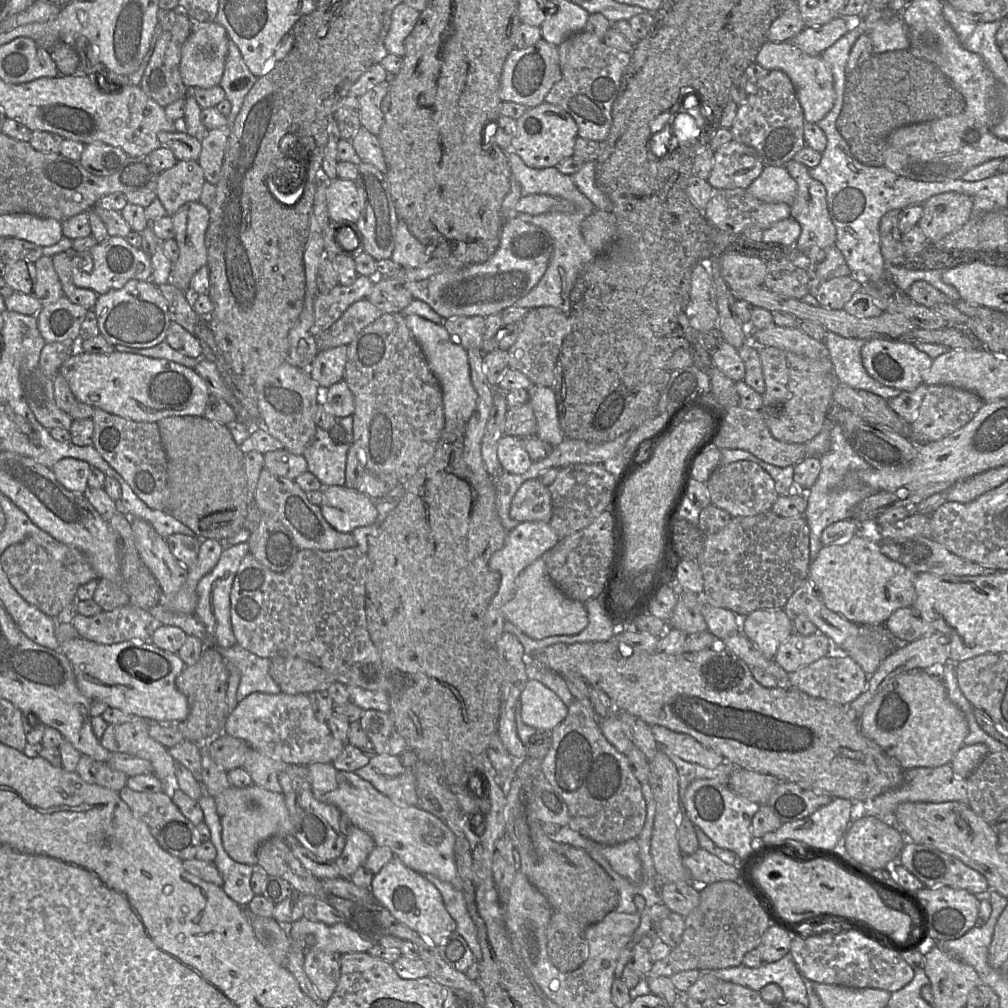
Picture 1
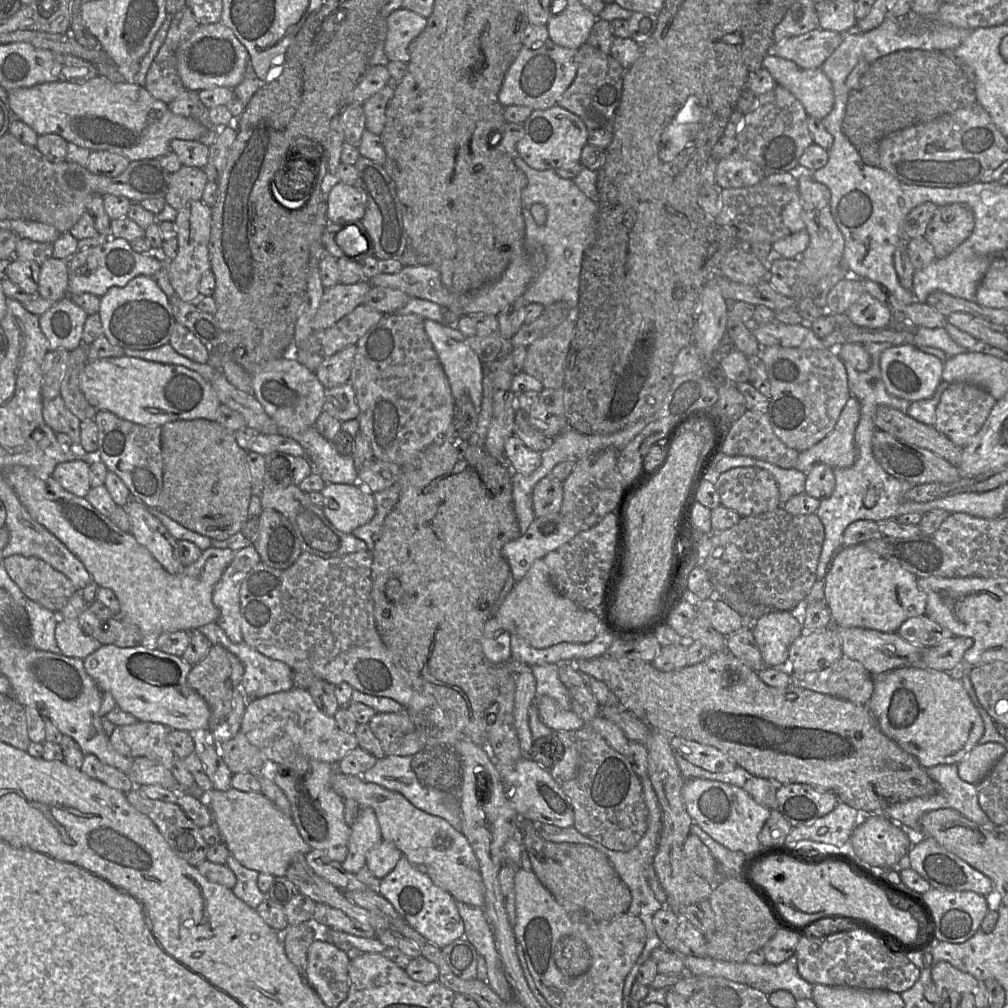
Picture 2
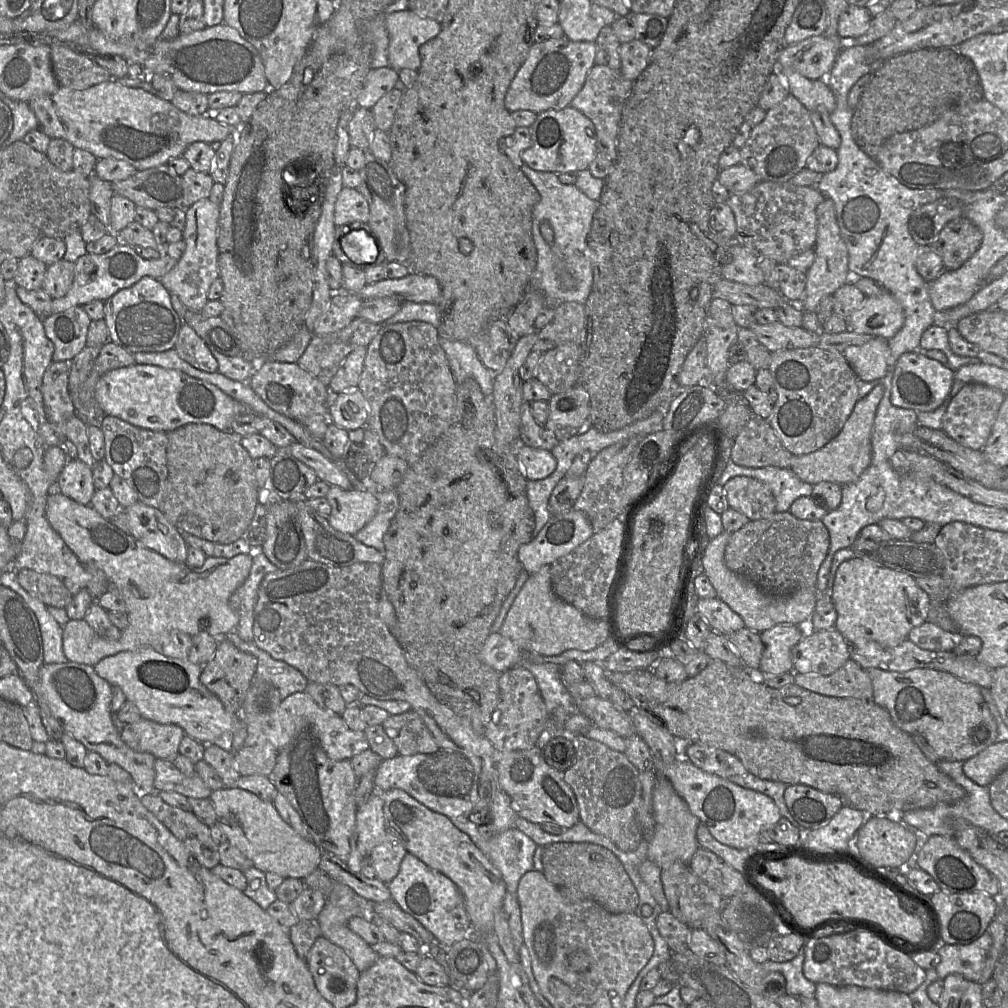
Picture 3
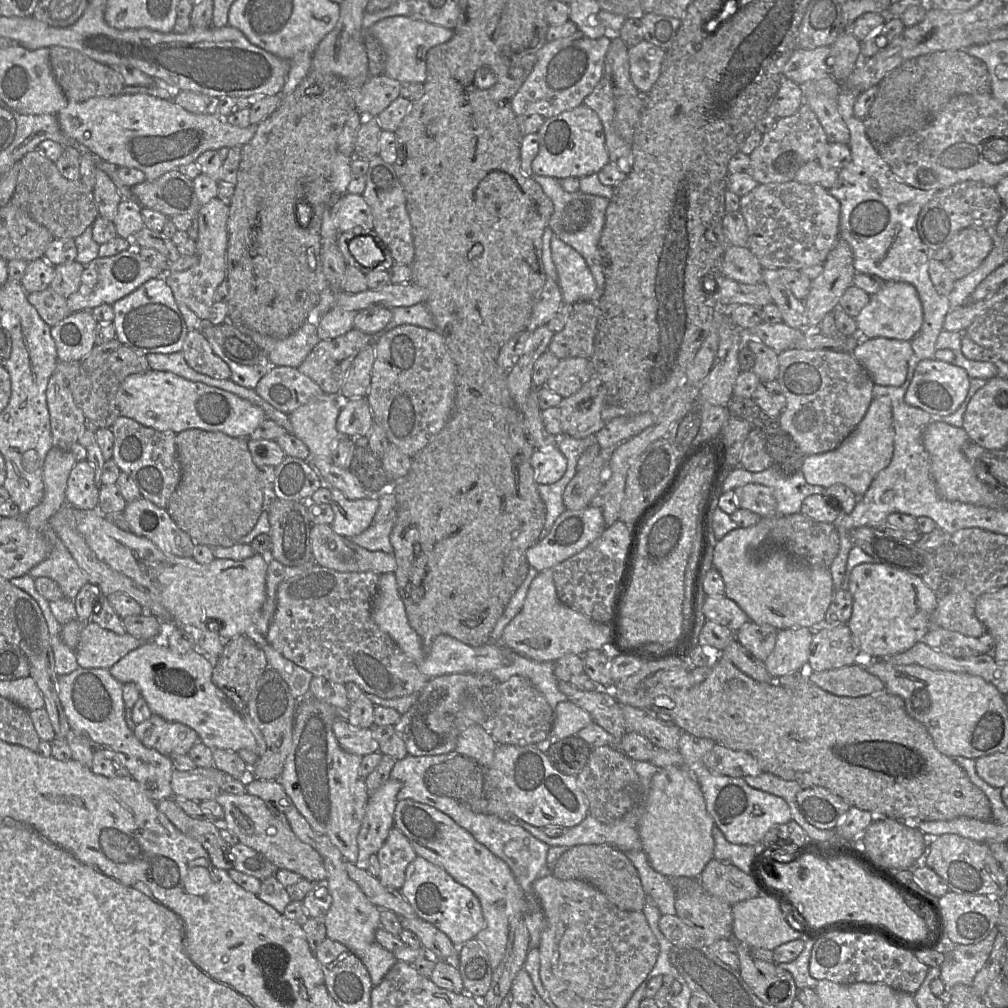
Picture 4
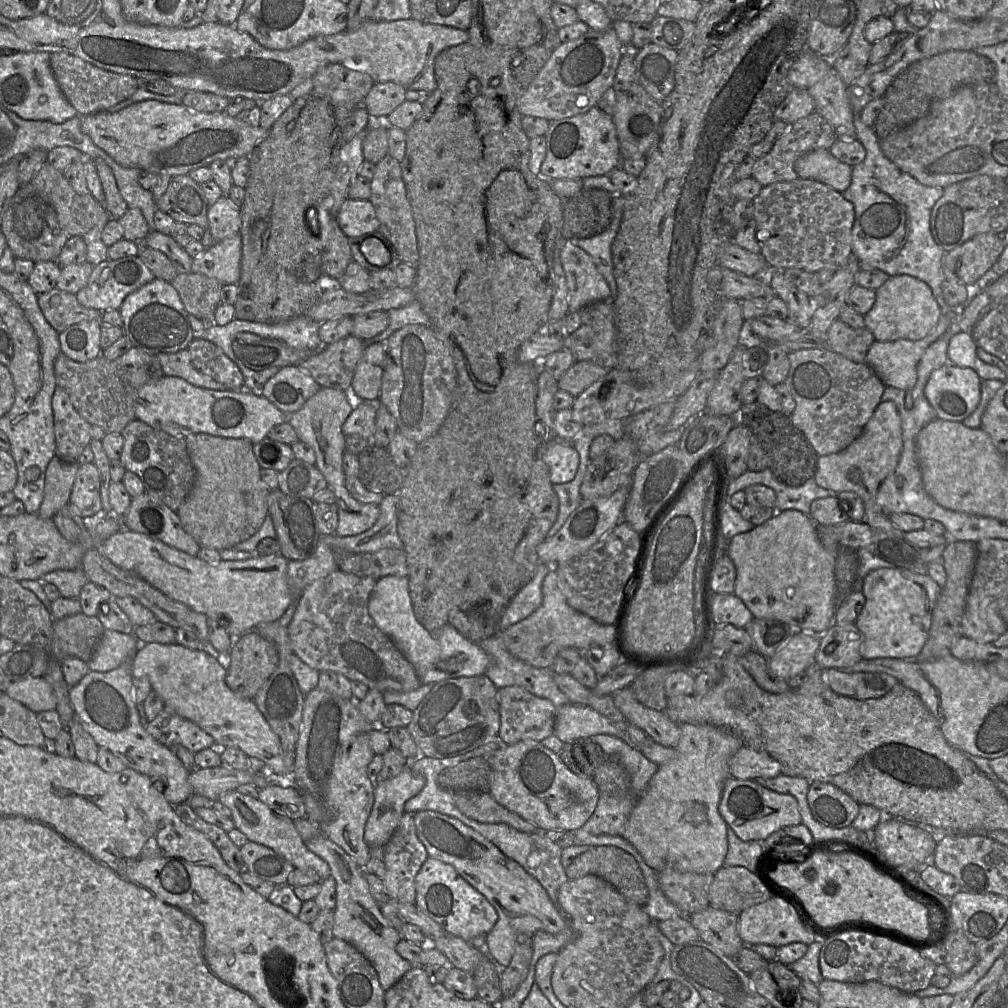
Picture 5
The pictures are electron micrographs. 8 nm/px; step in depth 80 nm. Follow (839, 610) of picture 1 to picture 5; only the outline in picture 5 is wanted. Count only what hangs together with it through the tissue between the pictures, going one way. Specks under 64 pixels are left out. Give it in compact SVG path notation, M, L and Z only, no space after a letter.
M879 568L869 572L863 579L858 577L858 579L856 580L856 588L854 591L861 591L865 596L865 605L855 622L855 625L863 635L863 643L861 645L861 655L864 659L875 659L875 658L906 659L909 657L916 657L921 653L928 639L928 634L932 622L932 611L935 607L935 604L941 592L941 587L928 574L915 573L908 570L894 568Z

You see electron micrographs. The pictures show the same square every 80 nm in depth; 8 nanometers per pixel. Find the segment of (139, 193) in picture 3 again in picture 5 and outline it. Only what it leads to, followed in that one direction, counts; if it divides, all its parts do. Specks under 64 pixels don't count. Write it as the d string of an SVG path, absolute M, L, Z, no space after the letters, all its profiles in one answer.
M188 175L172 176L165 193L155 201L157 209L175 221L208 229L208 203L200 185Z

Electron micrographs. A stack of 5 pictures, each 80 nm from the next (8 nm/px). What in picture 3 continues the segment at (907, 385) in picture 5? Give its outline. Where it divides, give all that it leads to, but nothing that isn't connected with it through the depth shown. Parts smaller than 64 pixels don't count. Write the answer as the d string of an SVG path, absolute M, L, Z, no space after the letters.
M874 337L862 345L849 346L842 353L863 381L882 379L888 372L888 339Z

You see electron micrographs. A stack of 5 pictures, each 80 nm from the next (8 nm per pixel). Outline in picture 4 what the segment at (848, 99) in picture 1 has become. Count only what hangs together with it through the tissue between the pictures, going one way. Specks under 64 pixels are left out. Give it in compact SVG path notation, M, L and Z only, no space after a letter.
M946 50L903 62L890 71L876 89L876 97L863 124L869 140L879 151L890 140L925 127L952 97L989 93L991 77L981 59L969 55L965 50Z

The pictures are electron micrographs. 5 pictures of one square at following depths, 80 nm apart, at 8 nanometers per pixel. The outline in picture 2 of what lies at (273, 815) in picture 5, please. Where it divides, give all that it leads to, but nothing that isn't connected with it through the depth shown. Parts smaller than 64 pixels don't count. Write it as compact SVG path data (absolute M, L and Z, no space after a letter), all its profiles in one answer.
M231 787L226 791L212 789L206 798L209 803L213 820L217 824L230 854L243 866L259 873L283 877L296 857L303 857L312 849L303 840L291 817L286 816L274 803L261 792L244 792Z

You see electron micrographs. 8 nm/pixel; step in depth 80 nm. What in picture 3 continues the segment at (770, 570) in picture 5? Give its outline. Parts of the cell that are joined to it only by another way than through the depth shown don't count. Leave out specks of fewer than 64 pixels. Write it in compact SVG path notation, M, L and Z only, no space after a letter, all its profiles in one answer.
M723 531L711 539L702 555L703 573L709 578L716 590L717 598L725 602L734 612L742 617L745 626L761 633L777 624L790 623L799 625L811 618L819 593L815 587L796 589L788 594L773 594L762 590L754 582L739 575L725 565L725 548L732 533Z

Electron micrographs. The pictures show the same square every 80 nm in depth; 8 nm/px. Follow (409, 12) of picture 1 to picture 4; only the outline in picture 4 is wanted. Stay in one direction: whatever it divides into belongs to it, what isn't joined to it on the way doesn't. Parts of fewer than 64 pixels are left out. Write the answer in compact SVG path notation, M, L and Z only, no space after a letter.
M407 15L384 18L373 24L367 34L379 41L386 54L384 74L401 83L423 84L426 79L427 52L432 47L450 40L454 30Z

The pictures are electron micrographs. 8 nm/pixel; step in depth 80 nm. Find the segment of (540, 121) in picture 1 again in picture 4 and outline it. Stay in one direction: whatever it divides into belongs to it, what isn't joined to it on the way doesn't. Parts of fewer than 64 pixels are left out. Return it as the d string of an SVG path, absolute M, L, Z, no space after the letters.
M582 104L558 115L545 118L537 132L539 151L532 161L533 172L553 178L581 178L598 173L610 162L602 122L595 111Z

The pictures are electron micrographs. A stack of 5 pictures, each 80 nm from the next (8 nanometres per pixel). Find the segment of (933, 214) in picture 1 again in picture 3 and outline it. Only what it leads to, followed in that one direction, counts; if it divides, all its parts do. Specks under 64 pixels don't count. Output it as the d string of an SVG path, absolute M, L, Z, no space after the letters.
M964 216L947 223L931 247L941 257L946 269L953 271L977 252L982 240L981 230Z

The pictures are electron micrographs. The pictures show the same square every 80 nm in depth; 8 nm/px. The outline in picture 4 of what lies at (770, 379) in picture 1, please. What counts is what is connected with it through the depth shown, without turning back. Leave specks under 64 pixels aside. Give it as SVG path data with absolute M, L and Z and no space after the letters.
M788 349L778 354L779 373L777 380L782 386L786 405L778 417L781 427L793 438L799 449L804 455L816 455L829 452L838 448L842 442L856 429L859 423L864 418L874 396L873 388L875 383L869 376L865 368L852 356L849 352L841 352L834 350L803 350L803 349Z

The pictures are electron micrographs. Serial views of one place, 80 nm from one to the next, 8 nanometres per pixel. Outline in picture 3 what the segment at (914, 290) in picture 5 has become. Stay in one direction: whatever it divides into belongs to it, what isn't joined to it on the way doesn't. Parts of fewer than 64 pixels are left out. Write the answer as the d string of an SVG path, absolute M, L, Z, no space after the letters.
M890 292L866 297L863 304L847 319L849 329L857 333L890 339L904 324L901 304Z

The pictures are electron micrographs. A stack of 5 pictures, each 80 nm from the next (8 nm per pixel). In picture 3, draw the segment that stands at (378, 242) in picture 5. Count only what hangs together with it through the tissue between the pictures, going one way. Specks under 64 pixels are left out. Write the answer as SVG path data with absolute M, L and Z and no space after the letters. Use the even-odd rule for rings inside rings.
M357 224L356 227L352 228L351 225L344 225L344 226L336 226L335 229L335 237L333 241L332 253L342 264L348 264L348 258L357 264L358 268L363 269L365 266L373 265L373 264L382 264L388 262L385 258L383 250L380 248L378 241L374 237L371 229L367 226L367 224ZM345 226L350 226L349 232L342 238L341 242L335 242L335 237L338 232L343 229Z

